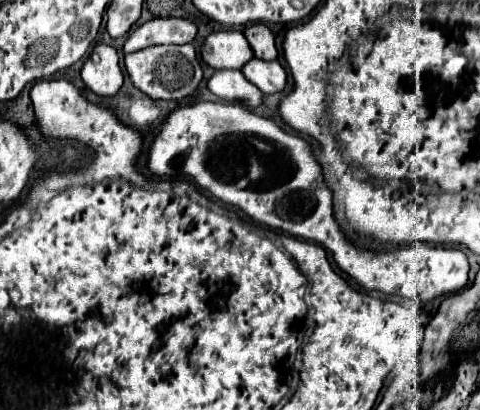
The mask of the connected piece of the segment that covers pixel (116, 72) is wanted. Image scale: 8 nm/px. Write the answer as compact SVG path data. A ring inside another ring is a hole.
M99 43L81 69L83 83L97 95L115 95L123 85L119 55L111 45Z

